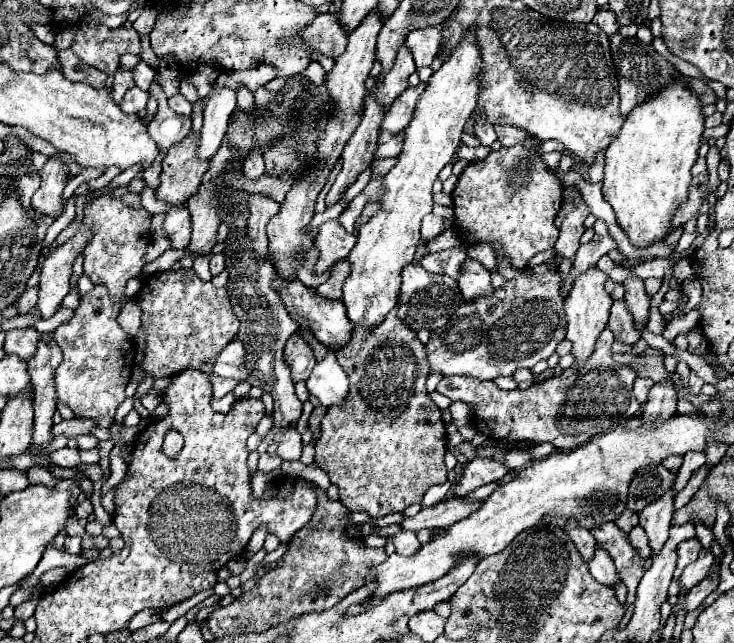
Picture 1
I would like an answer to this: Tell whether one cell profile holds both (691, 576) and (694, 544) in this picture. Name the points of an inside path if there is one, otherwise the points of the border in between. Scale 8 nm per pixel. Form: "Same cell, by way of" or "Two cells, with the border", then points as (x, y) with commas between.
Two cells, with the border (679, 582), (680, 577), (682, 576), (682, 571), (688, 565), (690, 565), (690, 563), (696, 561), (698, 555), (700, 554), (701, 547)

